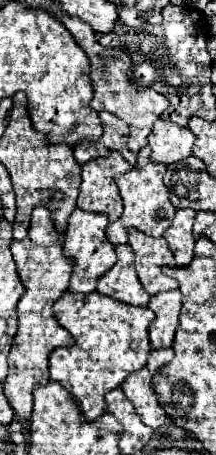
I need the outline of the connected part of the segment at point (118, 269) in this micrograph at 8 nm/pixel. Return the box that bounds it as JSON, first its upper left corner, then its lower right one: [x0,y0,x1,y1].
[98,244,150,306]

